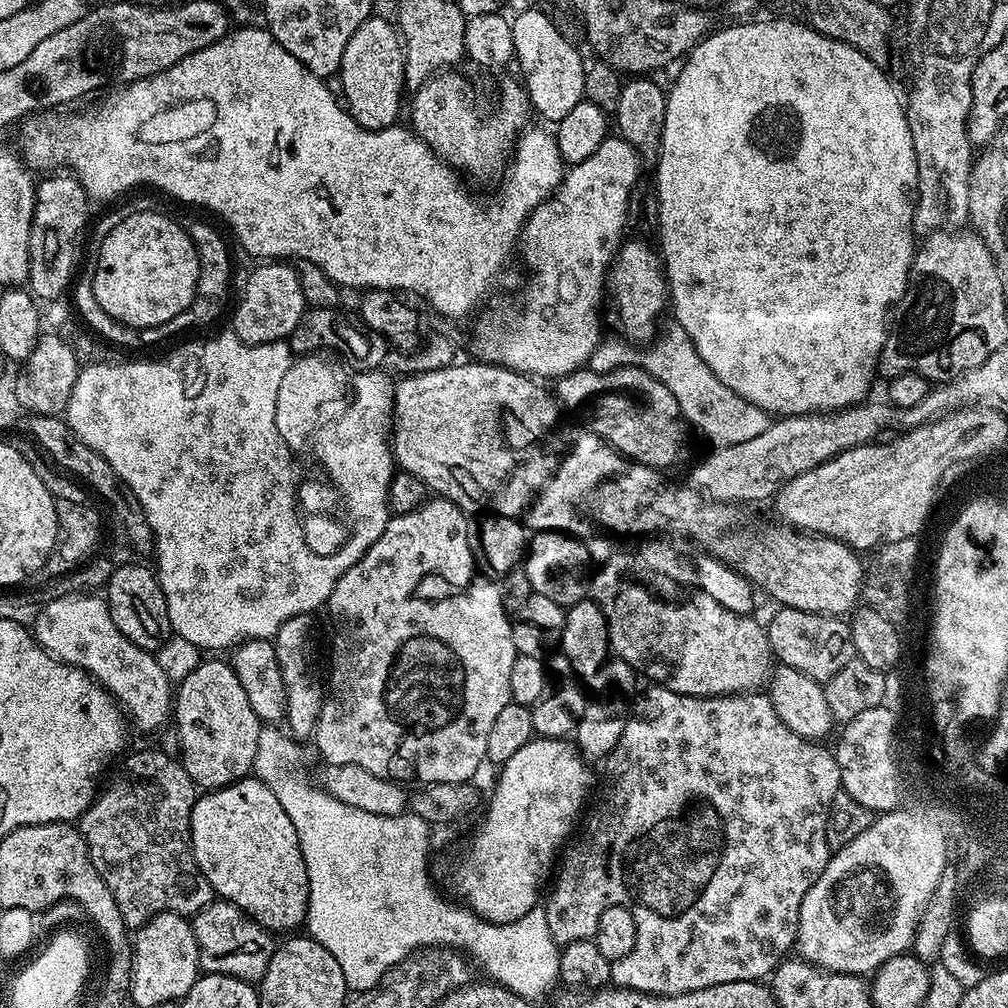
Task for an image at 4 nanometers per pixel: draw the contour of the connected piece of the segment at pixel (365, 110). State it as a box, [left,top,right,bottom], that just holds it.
[339,14,406,130]

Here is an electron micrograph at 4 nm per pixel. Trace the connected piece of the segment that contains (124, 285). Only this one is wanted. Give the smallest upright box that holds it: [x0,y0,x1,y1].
[90,212,200,328]

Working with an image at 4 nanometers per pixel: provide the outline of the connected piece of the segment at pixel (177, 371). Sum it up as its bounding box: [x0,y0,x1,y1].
[66,330,394,650]

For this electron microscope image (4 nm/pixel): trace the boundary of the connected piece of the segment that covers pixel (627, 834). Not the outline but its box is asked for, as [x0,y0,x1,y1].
[543,686,842,996]

